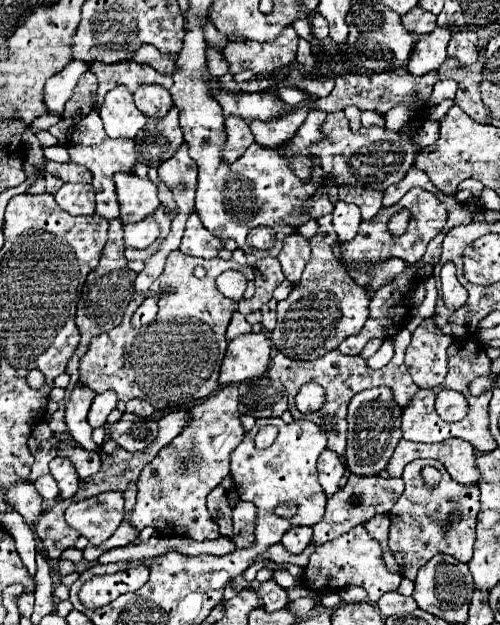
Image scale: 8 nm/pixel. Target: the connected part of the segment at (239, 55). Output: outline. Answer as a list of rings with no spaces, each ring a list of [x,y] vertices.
[[[286,25],[286,29],[274,43],[234,41],[228,43],[222,53],[230,65],[228,71],[232,75],[246,69],[250,69],[256,75],[262,75],[262,73],[278,73],[282,67],[294,63],[296,45],[298,45],[298,33],[294,31],[292,25]]]

